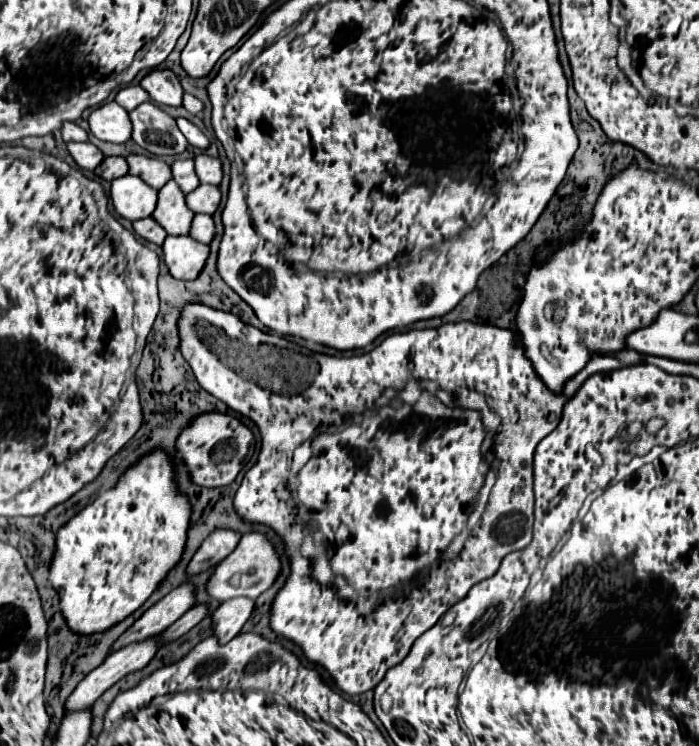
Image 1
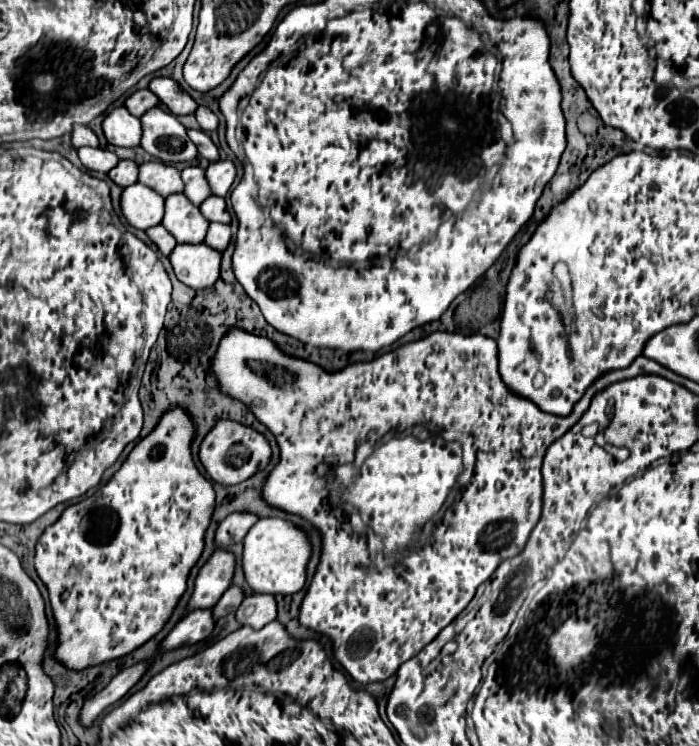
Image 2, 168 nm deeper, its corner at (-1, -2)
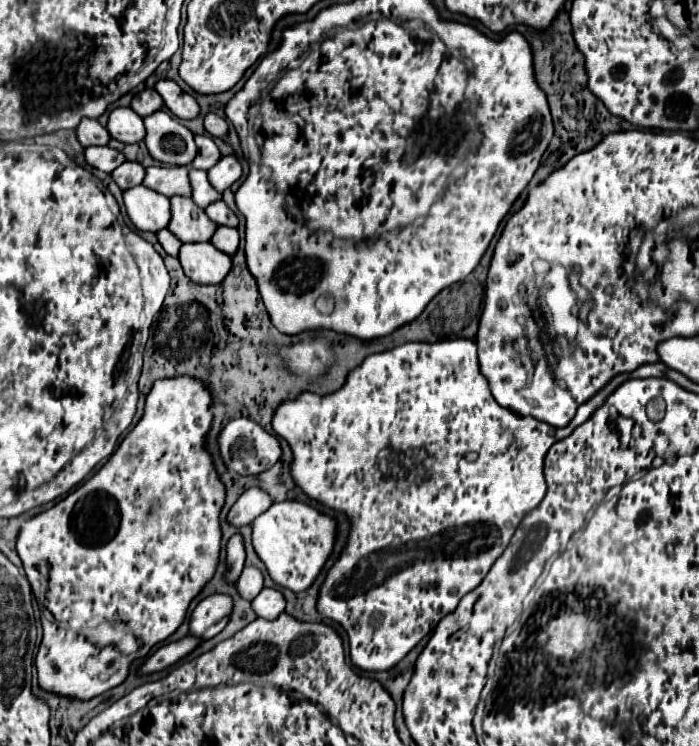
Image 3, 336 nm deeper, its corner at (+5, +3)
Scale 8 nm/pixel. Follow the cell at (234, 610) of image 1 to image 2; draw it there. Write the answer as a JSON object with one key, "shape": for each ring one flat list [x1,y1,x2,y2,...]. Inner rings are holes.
{"shape":[[249,595,237,609,237,621,261,629,277,619,277,601,273,595]]}

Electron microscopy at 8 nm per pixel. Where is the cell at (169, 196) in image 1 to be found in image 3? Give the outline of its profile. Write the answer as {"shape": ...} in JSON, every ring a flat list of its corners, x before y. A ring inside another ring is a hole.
{"shape":[[187,196,171,198,171,220,167,226,181,242,207,242,211,240,217,224,213,224,207,214,193,204]]}

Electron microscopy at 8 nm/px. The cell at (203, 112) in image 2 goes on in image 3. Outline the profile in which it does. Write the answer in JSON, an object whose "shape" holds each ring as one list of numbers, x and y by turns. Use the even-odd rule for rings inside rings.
{"shape":[[213,112,205,114,203,124,205,124,205,130,207,130,211,136,225,136,225,134,227,134,227,124,225,124,225,120,219,118,219,116,213,114]]}

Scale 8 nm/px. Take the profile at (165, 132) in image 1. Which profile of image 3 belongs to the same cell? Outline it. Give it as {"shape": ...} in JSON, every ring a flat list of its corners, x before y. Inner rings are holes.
{"shape":[[159,110,143,118,147,134,145,146,149,154,173,166,189,166,197,154,197,146,193,142,191,130,187,130,179,120,175,120,169,112]]}

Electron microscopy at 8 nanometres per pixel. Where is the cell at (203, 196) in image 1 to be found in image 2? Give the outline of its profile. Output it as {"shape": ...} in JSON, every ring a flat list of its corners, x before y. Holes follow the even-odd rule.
{"shape":[[211,195,207,201,203,201,203,205,199,209,205,215,205,219,209,219,209,221,217,221,217,223,225,223,225,225,231,223,231,215,225,207,225,199,221,199,221,197]]}

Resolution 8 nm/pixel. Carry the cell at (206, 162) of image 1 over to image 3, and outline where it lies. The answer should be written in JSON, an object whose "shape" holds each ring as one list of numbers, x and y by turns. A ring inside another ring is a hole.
{"shape":[[223,156,213,168,209,168,209,182,213,184,213,188,217,192,223,192,225,188,229,188,235,180,239,180,241,176,241,164,235,156]]}

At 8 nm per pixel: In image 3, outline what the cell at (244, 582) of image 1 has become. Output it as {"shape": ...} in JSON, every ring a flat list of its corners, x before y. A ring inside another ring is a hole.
{"shape":[[279,502,251,524,251,542,271,580,291,592,307,590,323,568,333,548,335,522,303,502]]}

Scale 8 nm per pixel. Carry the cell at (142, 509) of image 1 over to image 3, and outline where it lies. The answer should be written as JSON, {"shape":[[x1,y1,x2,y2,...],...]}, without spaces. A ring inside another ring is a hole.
{"shape":[[189,376,157,380,147,394,143,418,107,464,53,508,21,524,17,552,23,564,33,564,33,568,41,560,51,564,51,580,45,592,47,614,41,616,43,640,35,658,41,688,89,700,121,684,135,658,147,656,157,642,179,628,189,602,213,576,221,550,219,512,225,502,225,486,203,448,203,438,213,420,209,406,211,396,199,380],[101,622,129,626,141,650,129,656,121,656,115,648,99,650,89,642,85,630,97,628]]}

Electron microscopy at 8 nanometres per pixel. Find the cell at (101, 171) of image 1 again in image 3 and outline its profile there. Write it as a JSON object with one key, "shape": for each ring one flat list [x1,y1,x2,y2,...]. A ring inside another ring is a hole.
{"shape":[[123,162,121,166,117,166,113,172,111,172,111,178,115,180,115,184,121,188,121,190,127,190,131,186,137,186,143,182,145,178,145,168,139,164,139,162]]}

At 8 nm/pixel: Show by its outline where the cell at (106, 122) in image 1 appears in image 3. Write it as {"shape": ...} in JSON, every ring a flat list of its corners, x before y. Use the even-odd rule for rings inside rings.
{"shape":[[131,108,111,110,107,130,109,130,111,138,115,138,123,144,135,144,135,142,143,140,143,136,145,136,143,118,139,114,135,114]]}

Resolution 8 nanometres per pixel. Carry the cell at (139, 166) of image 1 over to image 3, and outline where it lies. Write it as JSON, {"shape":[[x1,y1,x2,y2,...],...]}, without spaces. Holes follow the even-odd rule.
{"shape":[[149,166,145,170,143,186,165,196,191,196,187,170,187,166]]}

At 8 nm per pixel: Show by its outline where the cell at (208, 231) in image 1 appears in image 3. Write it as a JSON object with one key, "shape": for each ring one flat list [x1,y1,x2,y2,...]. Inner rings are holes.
{"shape":[[219,226,217,232,211,238,211,244,215,248,219,248,225,254,235,254,237,246,239,246,239,232,237,228,229,228,229,226]]}

